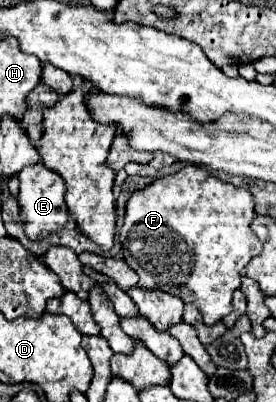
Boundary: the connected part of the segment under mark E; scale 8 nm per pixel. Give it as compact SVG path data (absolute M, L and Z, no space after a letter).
M35 164L35 166L23 168L23 172L19 174L19 182L21 182L21 190L19 190L17 200L19 200L21 222L25 226L27 238L41 240L43 236L49 236L49 234L63 230L69 220L63 178L59 174L55 174L53 170L47 170L43 164Z

